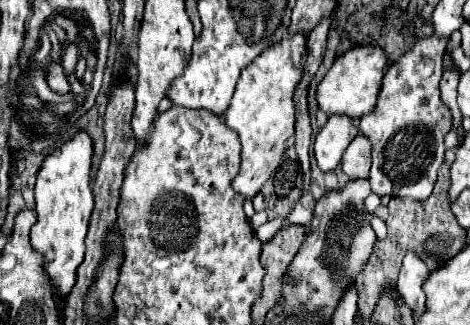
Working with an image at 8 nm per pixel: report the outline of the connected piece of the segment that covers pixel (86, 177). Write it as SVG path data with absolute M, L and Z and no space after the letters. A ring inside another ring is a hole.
M78 130L68 142L44 156L36 174L36 214L38 220L32 226L32 246L46 256L46 270L52 278L52 286L66 298L76 282L76 268L84 260L84 238L88 232L90 214L94 208L94 196L90 186L94 146L86 130Z

